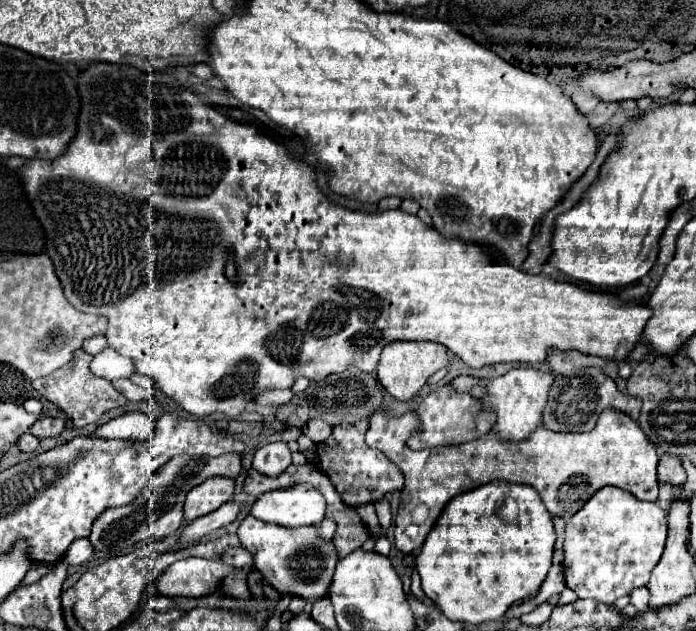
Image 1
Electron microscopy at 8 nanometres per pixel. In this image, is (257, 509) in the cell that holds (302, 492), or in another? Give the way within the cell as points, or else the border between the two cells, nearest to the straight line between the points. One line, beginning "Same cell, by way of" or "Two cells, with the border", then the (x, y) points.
Same cell, by way of (286, 505)

